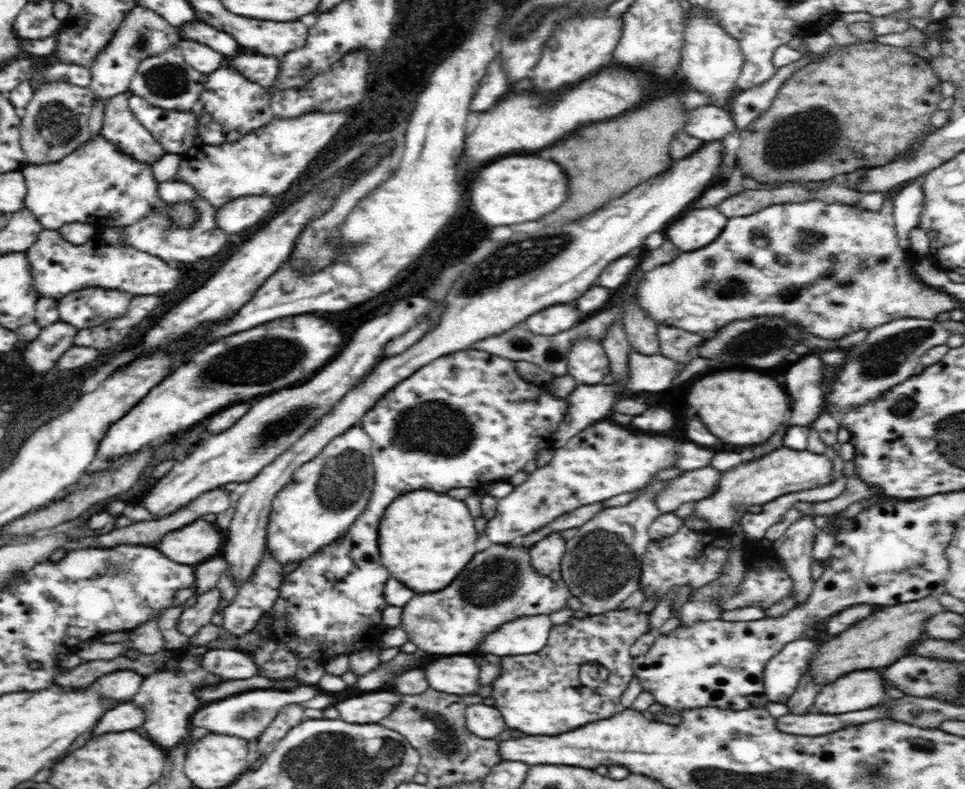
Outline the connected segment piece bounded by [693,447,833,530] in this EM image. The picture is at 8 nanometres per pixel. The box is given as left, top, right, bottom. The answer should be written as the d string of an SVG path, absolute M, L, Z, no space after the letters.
M786 447L776 448L776 452L768 456L742 461L733 469L721 471L715 492L696 502L693 514L707 520L712 530L729 530L734 520L742 520L750 504L763 505L785 494L830 484L832 476L832 458L824 454L812 454L807 449L798 452Z

